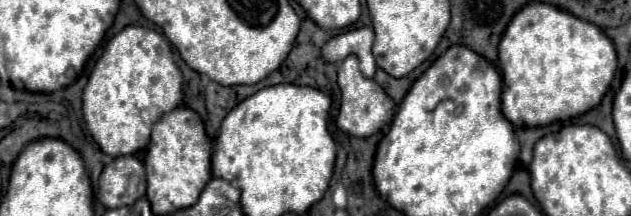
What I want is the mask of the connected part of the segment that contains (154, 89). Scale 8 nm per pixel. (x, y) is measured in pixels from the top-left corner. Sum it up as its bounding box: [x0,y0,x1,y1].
[83,26,183,156]

